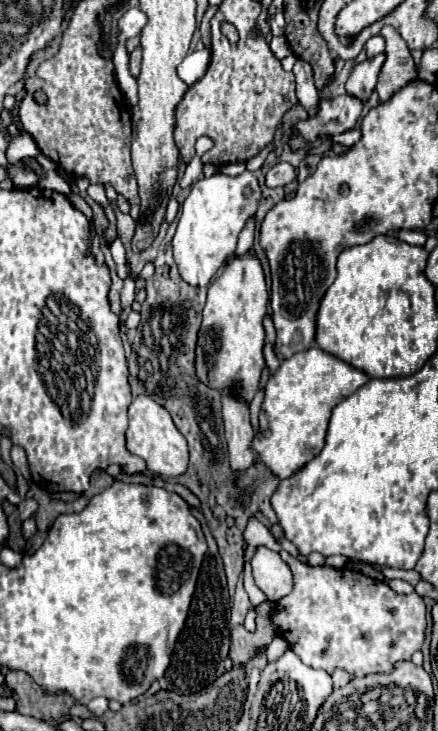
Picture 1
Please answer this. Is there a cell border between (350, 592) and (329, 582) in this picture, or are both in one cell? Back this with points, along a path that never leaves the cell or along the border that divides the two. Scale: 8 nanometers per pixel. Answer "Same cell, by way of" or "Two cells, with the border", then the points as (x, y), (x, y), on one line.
Same cell, by way of (340, 584)

